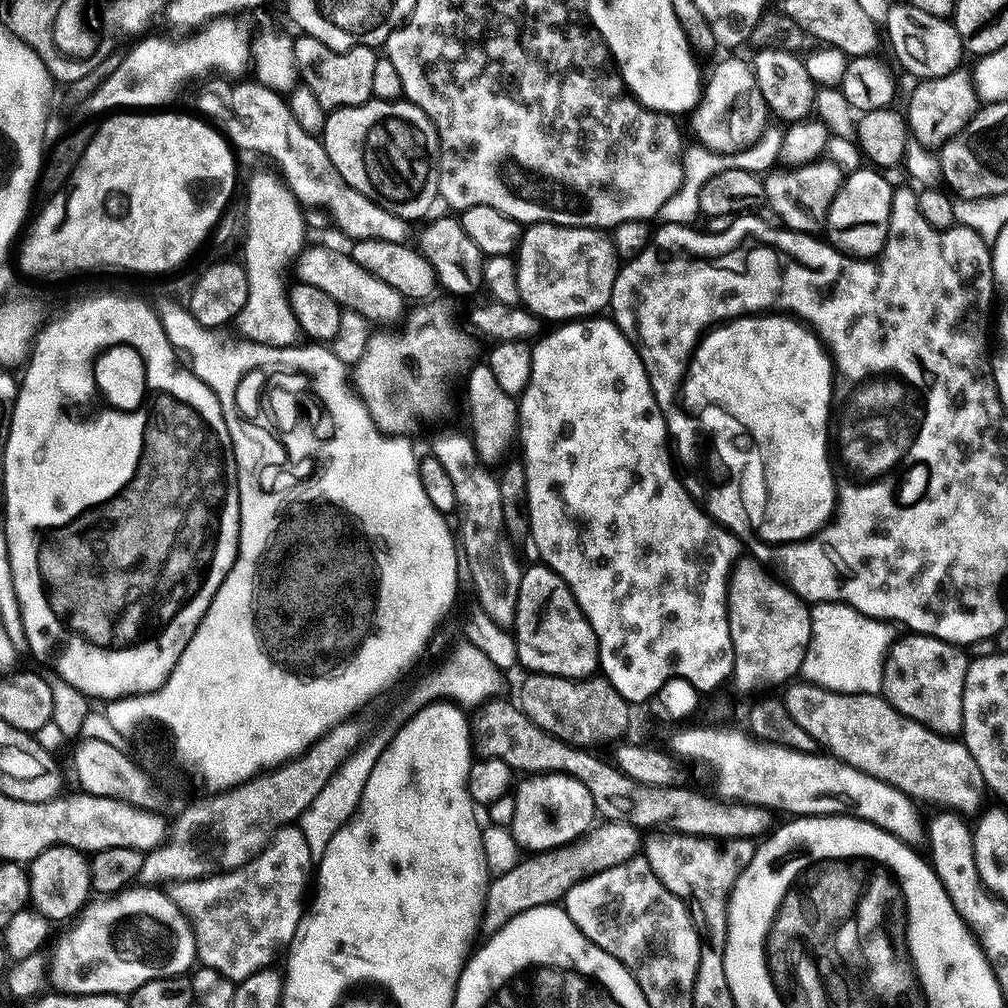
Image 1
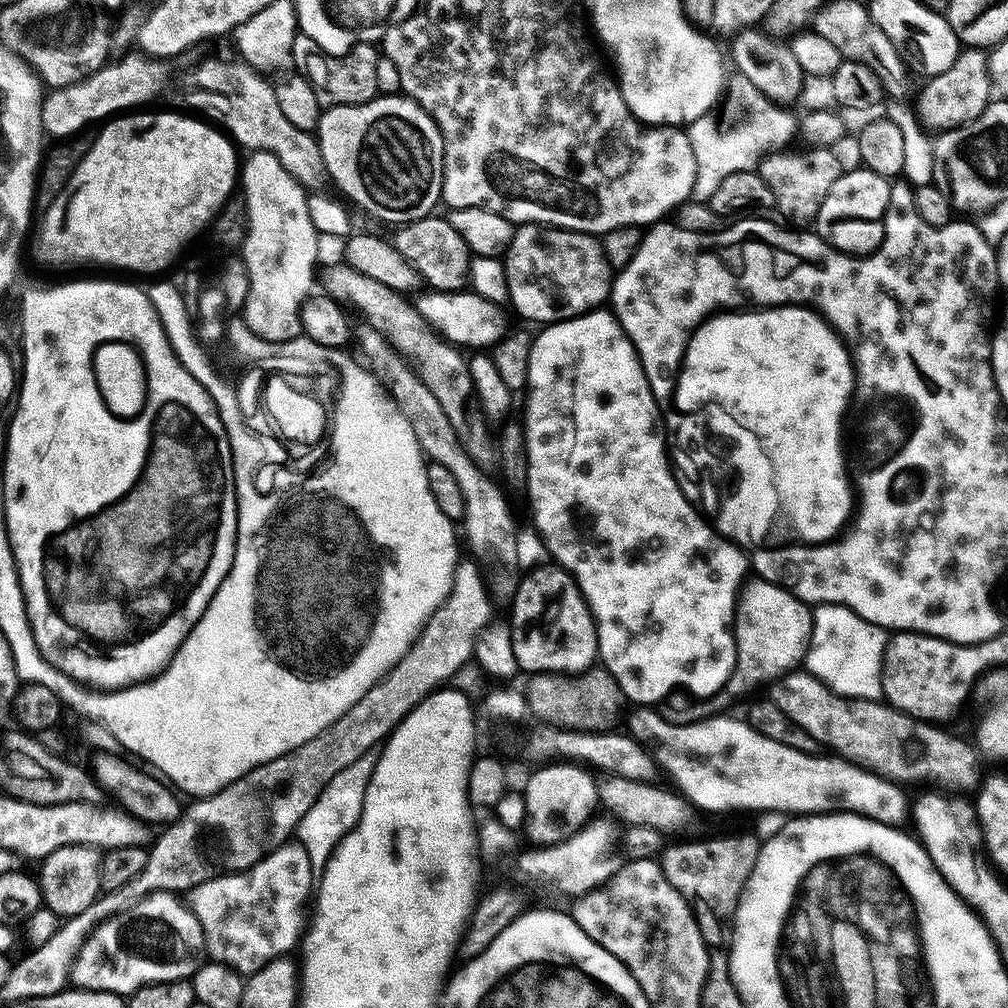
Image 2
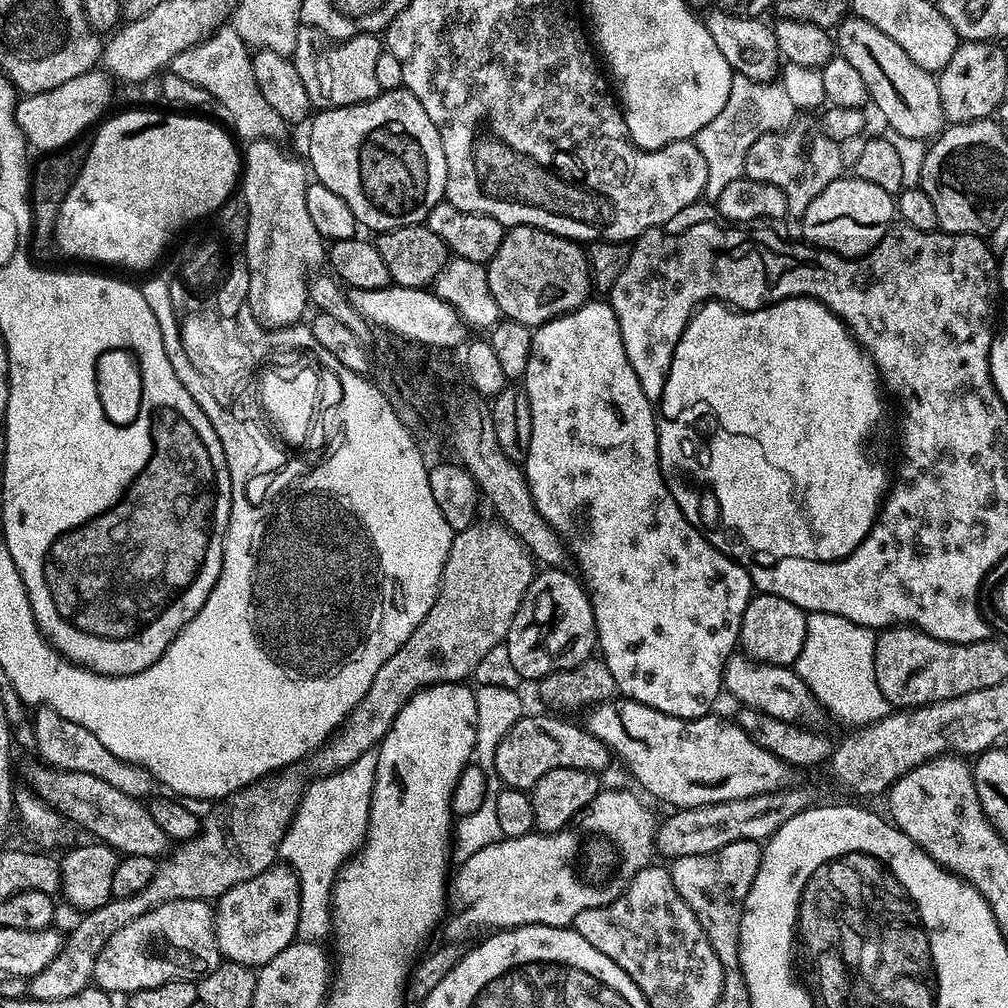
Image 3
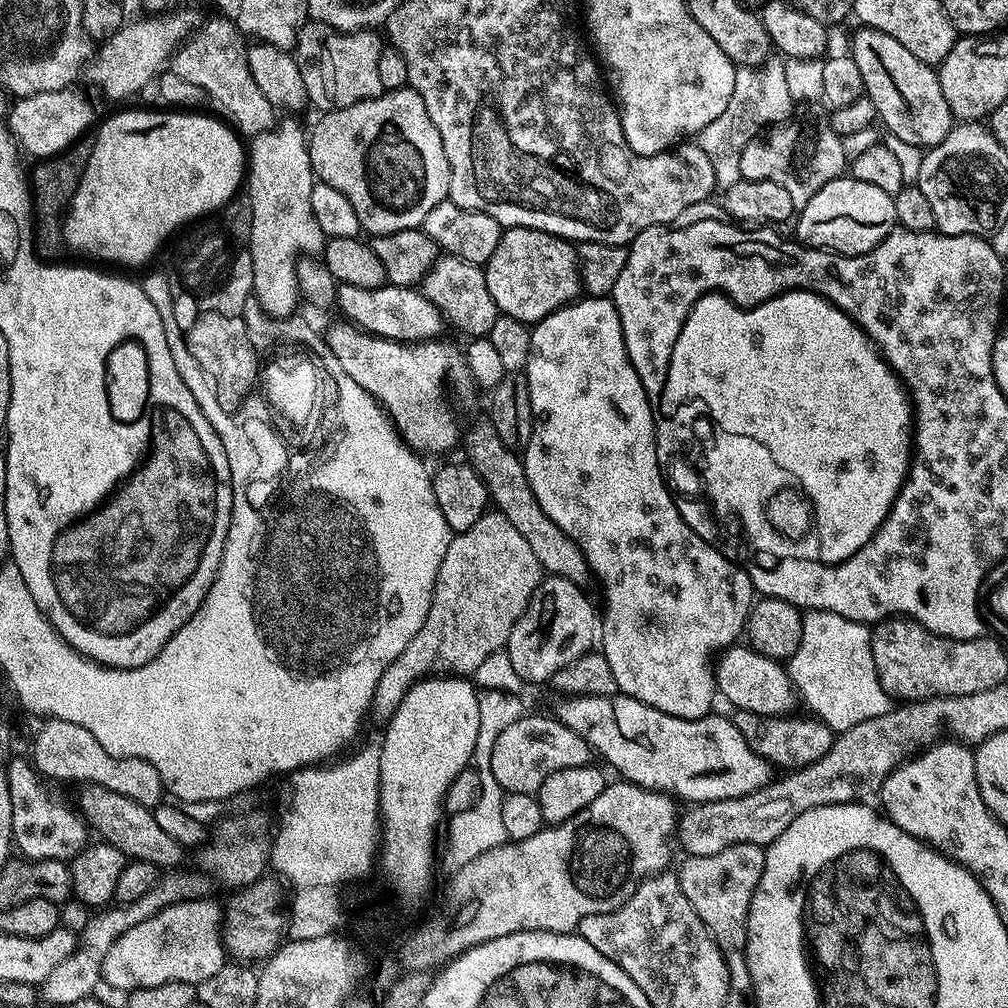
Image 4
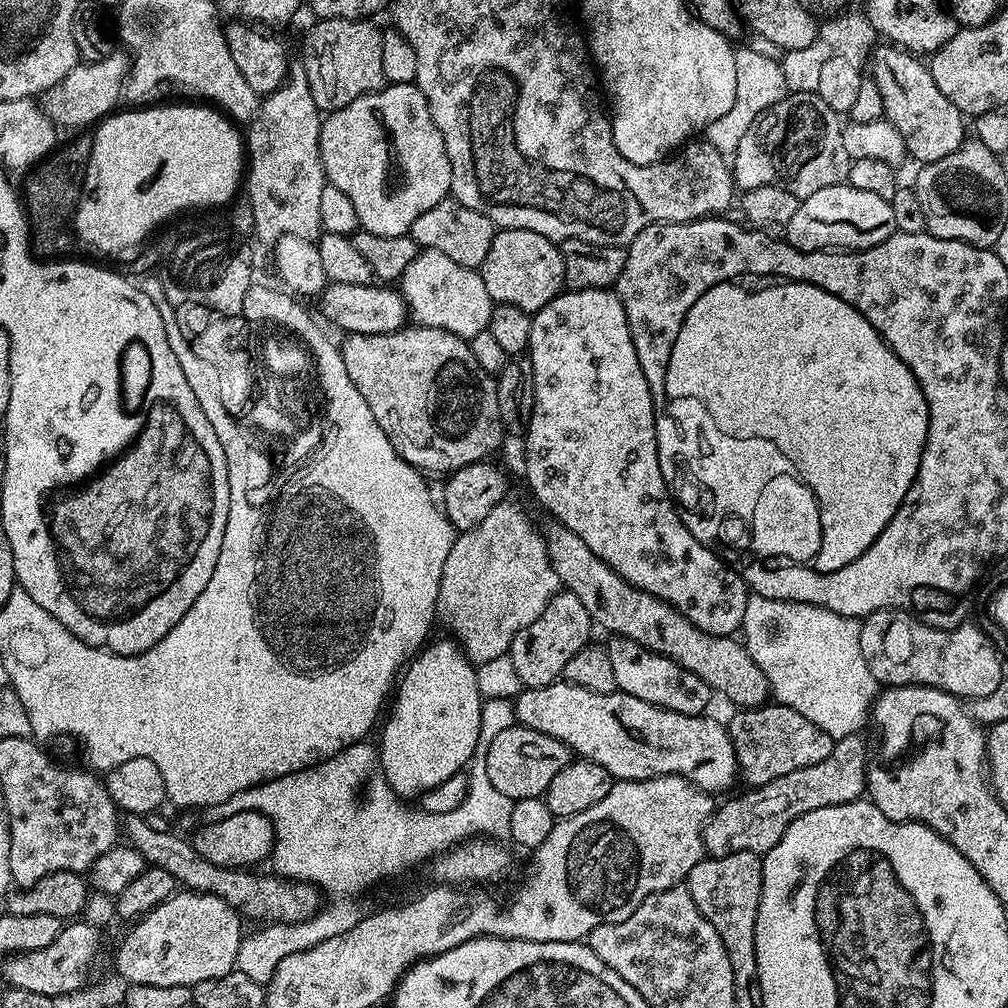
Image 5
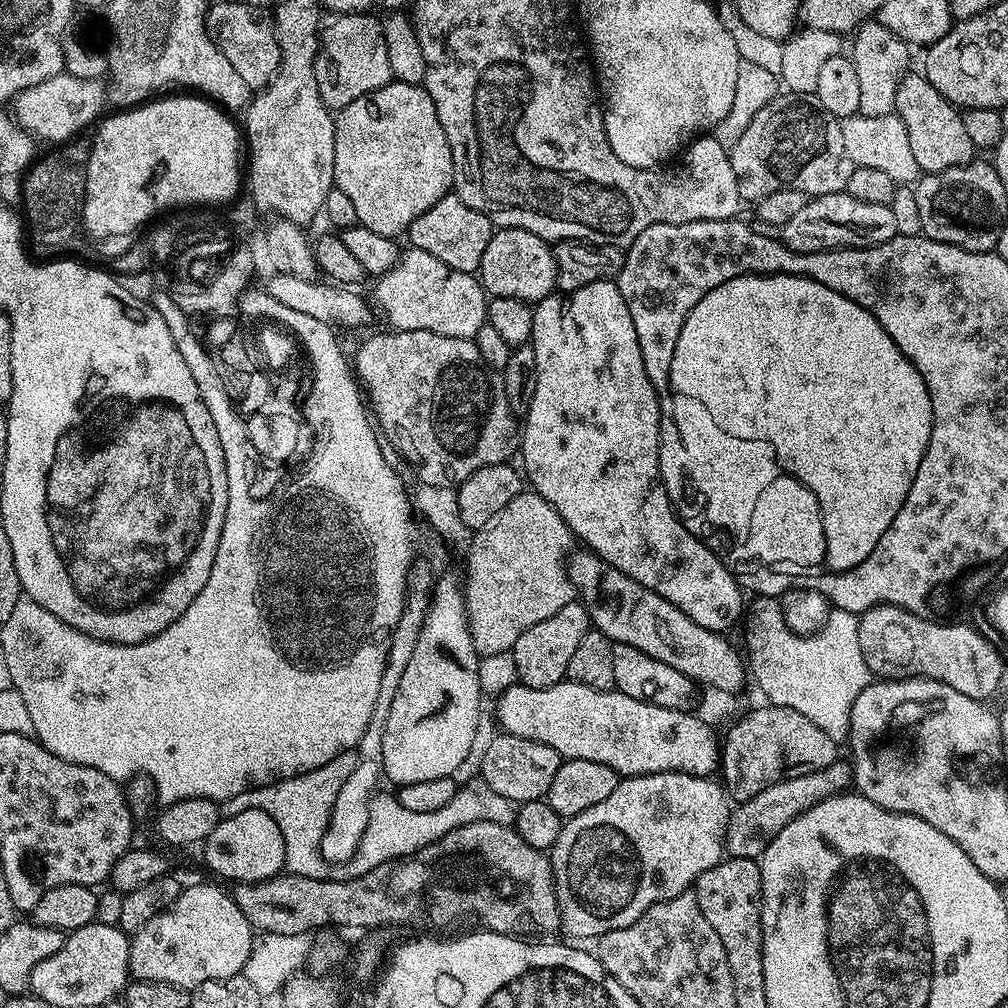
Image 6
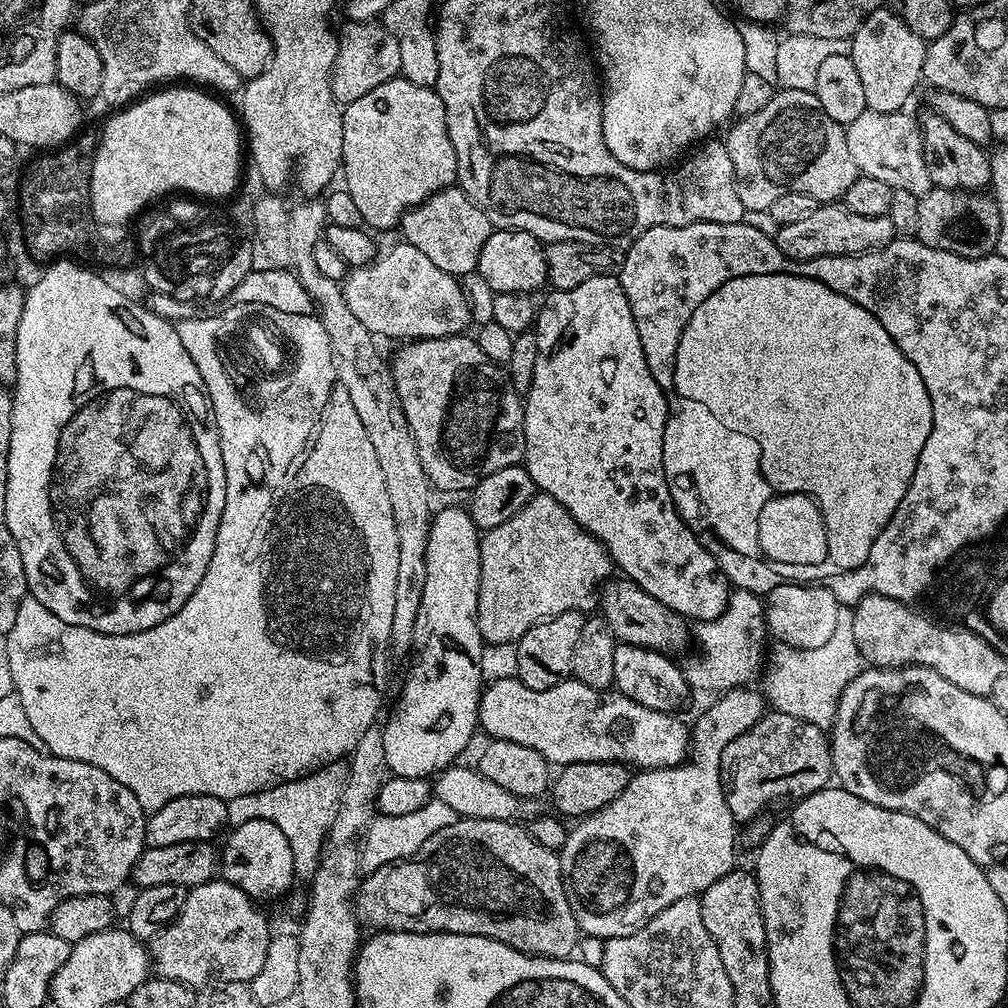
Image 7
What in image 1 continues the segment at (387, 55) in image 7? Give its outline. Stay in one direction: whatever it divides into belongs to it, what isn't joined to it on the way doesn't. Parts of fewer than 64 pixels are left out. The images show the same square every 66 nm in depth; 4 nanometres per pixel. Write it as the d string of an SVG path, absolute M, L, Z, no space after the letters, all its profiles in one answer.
M303 34L293 39L292 45L296 70L303 87L314 90L314 98L322 102L325 110L358 106L373 99L374 62L378 59L375 47L363 44L345 52L339 52L330 50L326 42L318 42L318 38Z

